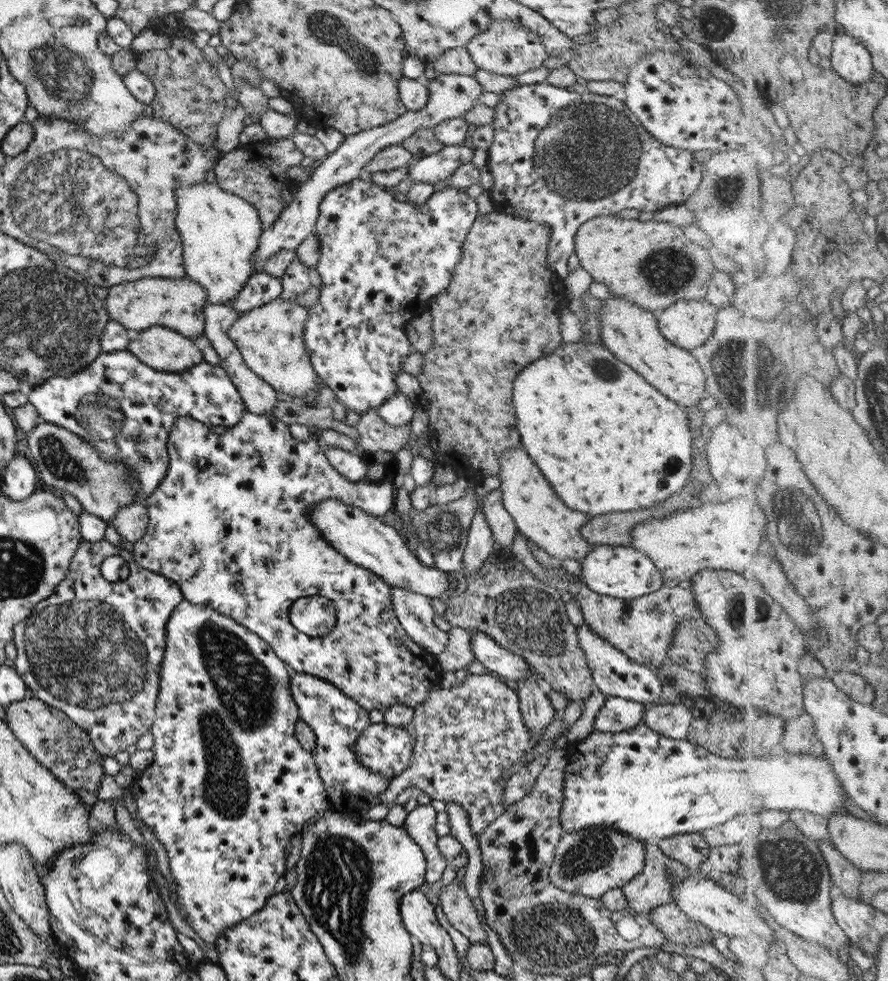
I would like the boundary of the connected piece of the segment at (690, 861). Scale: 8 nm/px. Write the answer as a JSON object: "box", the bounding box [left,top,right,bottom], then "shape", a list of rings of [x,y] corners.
{"box":[654,832,709,871],"shape":[[[700,832],[675,834],[658,839],[654,843],[665,857],[680,862],[691,871],[696,871],[709,855],[708,844],[705,843]]]}

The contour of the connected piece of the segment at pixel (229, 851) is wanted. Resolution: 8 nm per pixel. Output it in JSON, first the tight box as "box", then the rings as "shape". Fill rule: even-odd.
{"box":[130,600,329,944],"shape":[[[181,600],[173,607],[165,624],[165,646],[163,662],[159,667],[159,691],[155,697],[155,718],[150,726],[152,734],[153,760],[143,771],[138,772],[130,793],[137,806],[136,818],[143,826],[151,830],[157,842],[163,844],[167,852],[169,872],[175,882],[175,896],[181,904],[179,913],[188,921],[188,926],[201,940],[213,944],[225,927],[233,926],[259,910],[273,894],[273,886],[284,874],[285,847],[289,839],[304,828],[308,820],[329,808],[329,800],[312,757],[312,753],[301,748],[294,735],[294,724],[299,719],[297,706],[289,693],[289,668],[269,648],[269,645],[227,618],[207,606],[197,606]]]}

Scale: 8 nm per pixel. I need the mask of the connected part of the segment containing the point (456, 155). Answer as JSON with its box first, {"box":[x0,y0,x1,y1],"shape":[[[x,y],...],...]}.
{"box":[408,145,474,182],"shape":[[[463,145],[443,146],[441,151],[429,154],[408,168],[408,176],[416,182],[436,182],[449,178],[453,171],[472,159],[474,152]]]}

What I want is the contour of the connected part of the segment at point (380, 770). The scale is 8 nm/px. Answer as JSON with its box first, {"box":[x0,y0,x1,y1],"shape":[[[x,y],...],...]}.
{"box":[354,723,414,778],"shape":[[[369,723],[354,742],[356,759],[371,772],[393,778],[410,765],[414,740],[400,726]]]}

